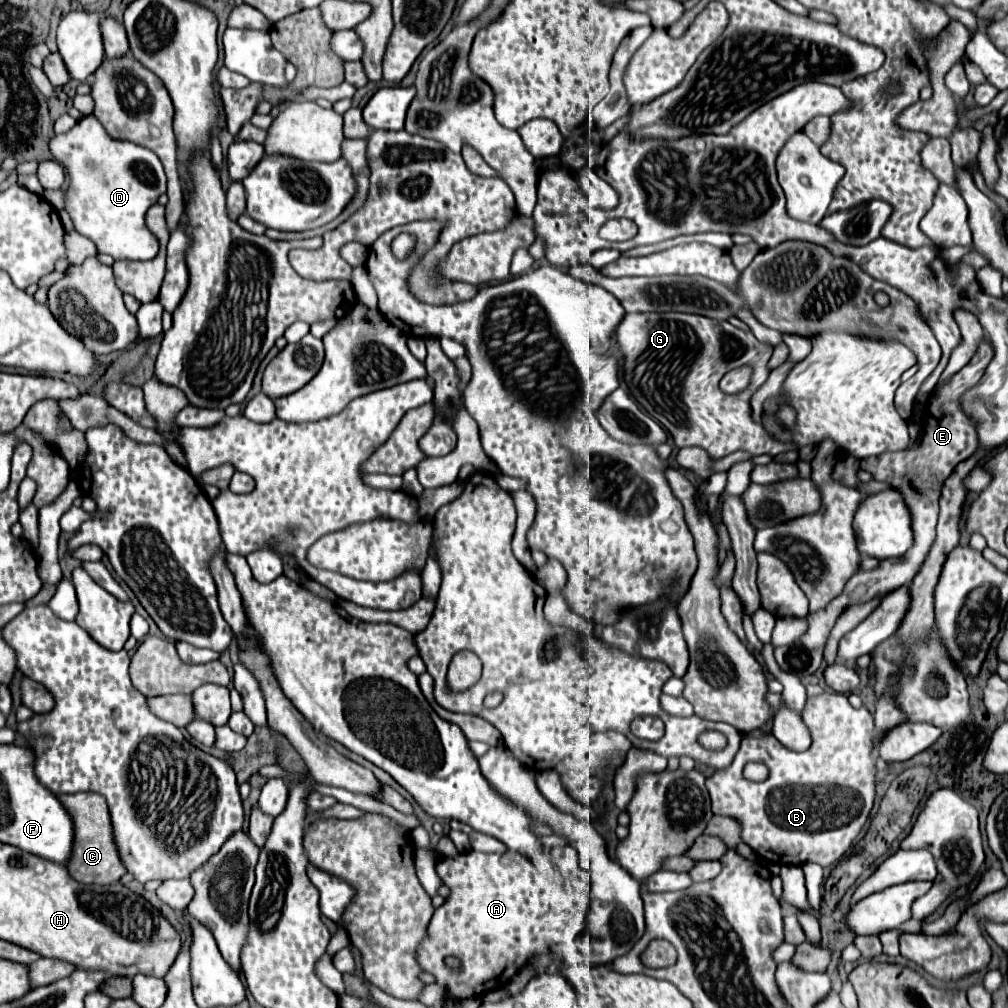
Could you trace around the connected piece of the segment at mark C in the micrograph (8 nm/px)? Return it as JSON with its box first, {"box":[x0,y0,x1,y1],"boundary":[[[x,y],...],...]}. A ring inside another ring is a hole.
{"box":[56,792,126,884],"boundary":[[[76,792],[76,794],[58,794],[56,796],[62,806],[72,816],[74,824],[74,842],[72,854],[66,864],[70,876],[80,884],[116,884],[126,870],[122,868],[120,856],[116,854],[116,846],[112,842],[112,824],[108,818],[108,806],[104,798],[96,792]]]}

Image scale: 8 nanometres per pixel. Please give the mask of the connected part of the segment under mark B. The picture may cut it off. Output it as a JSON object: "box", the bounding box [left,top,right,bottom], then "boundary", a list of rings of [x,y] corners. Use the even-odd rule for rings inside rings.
{"box":[706,692,876,866],"boundary":[[[822,692],[820,696],[808,698],[804,710],[800,712],[802,722],[810,730],[812,746],[804,752],[786,750],[772,736],[772,718],[760,728],[762,736],[754,738],[742,734],[740,750],[736,752],[732,764],[708,776],[706,788],[712,798],[712,812],[720,816],[734,818],[742,828],[742,842],[754,848],[754,852],[776,864],[816,862],[820,866],[830,866],[838,862],[846,850],[852,846],[854,838],[860,834],[874,802],[876,788],[876,760],[874,760],[874,720],[872,714],[862,708],[852,708],[848,698],[838,692]],[[748,762],[762,762],[768,766],[768,778],[764,782],[750,782],[742,776]]]}

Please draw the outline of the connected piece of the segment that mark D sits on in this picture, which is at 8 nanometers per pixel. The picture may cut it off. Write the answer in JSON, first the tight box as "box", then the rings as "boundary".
{"box":[50,116,166,260],"boundary":[[[84,116],[76,126],[64,134],[54,134],[50,140],[50,152],[68,174],[68,190],[64,198],[64,210],[74,222],[74,230],[90,238],[100,254],[108,254],[114,260],[150,260],[158,254],[158,242],[144,224],[146,210],[158,202],[158,196],[166,192],[166,174],[160,158],[138,144],[110,138],[94,116]]]}

